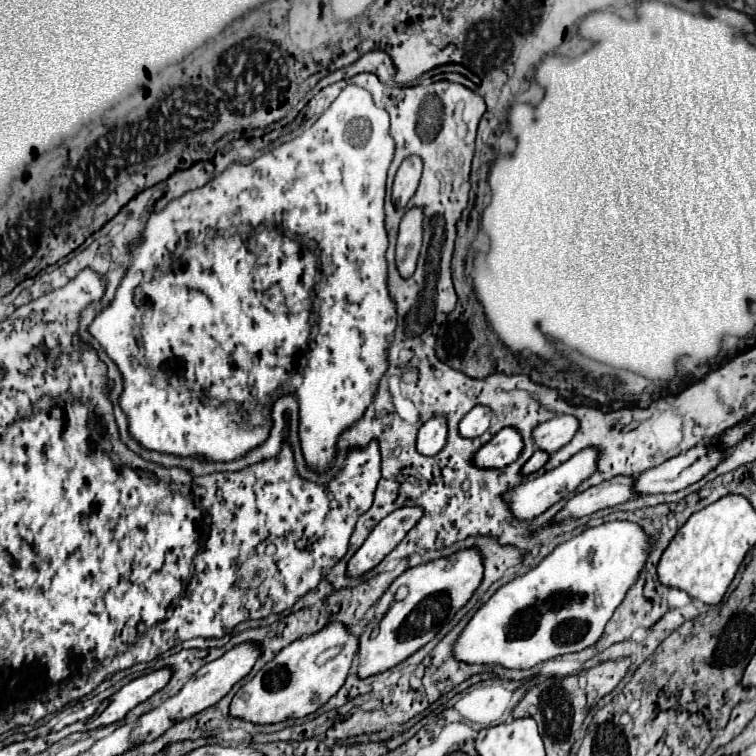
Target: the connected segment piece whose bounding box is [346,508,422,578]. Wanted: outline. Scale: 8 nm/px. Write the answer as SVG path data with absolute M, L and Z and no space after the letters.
M400 508L398 512L392 512L390 516L380 520L366 542L360 546L360 550L348 560L346 574L356 578L380 564L382 558L390 554L396 544L408 534L408 530L420 520L420 516L420 508Z

